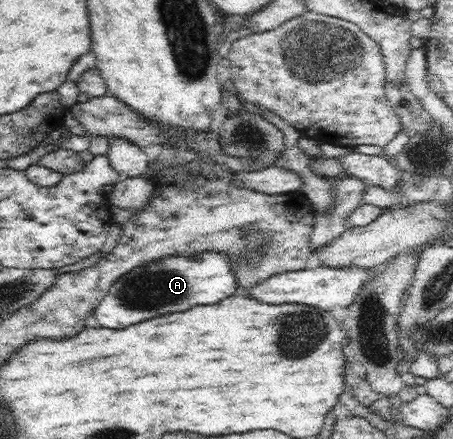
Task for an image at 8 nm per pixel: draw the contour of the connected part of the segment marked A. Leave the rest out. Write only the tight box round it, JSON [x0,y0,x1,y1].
[93,252,240,328]

